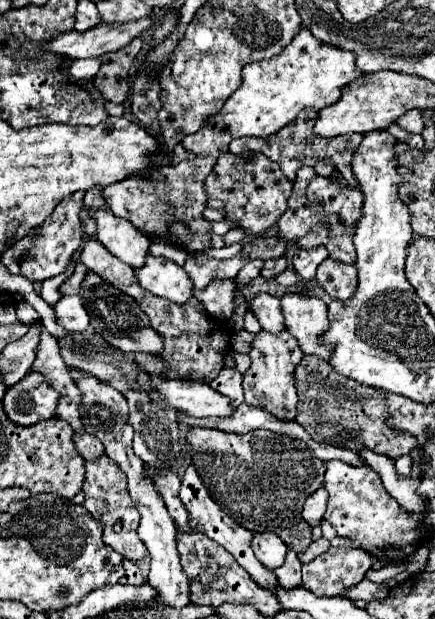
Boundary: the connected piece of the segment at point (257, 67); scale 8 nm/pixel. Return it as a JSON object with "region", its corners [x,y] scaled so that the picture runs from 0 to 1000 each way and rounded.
{"region":[[[694,42],[676,65],[648,81],[648,87],[561,107],[556,123],[556,139],[520,162],[510,178],[487,187],[469,207],[418,226],[437,249],[501,255],[506,249],[524,246],[524,233],[538,223],[611,223],[667,200],[699,174],[740,178],[745,171],[763,171],[763,165],[782,162],[786,139],[809,136],[837,120],[818,110],[814,87],[726,65],[717,52]]]}

